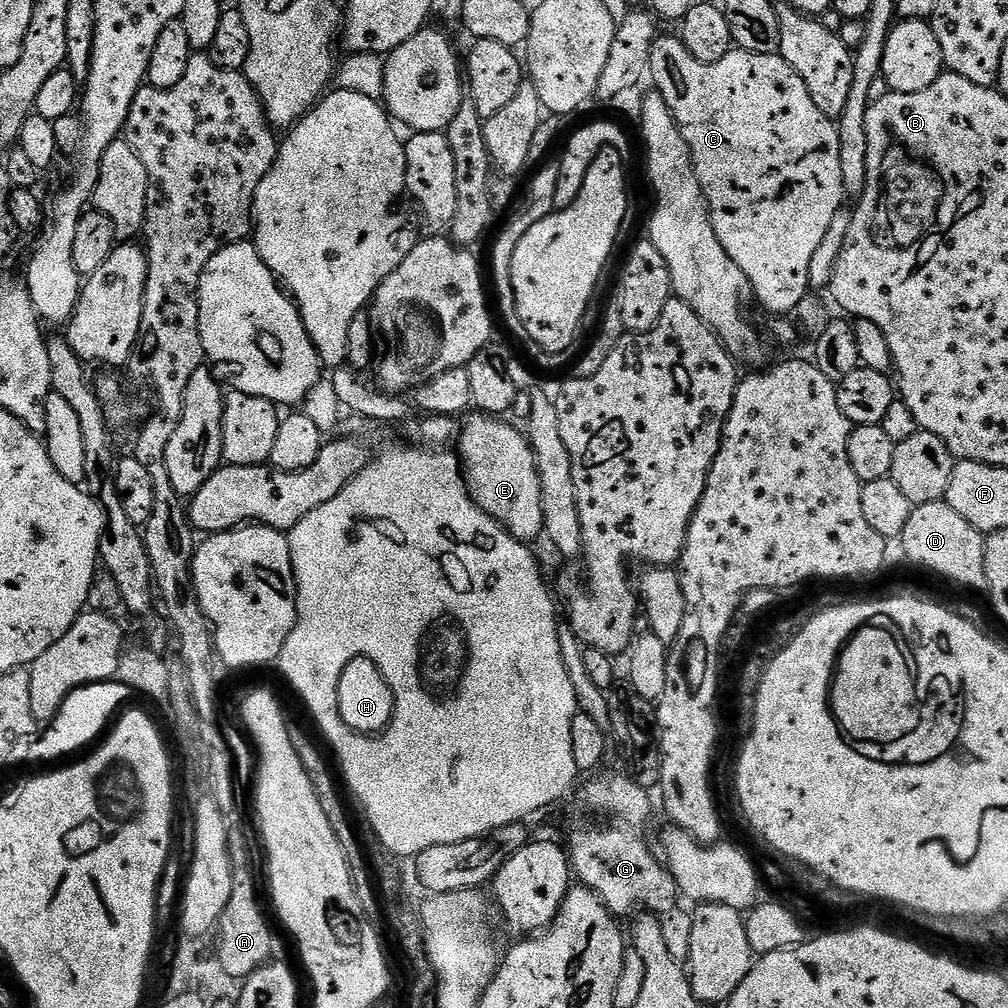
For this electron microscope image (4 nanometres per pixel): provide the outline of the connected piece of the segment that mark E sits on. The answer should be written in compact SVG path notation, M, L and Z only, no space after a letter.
M472 415L458 432L458 459L464 473L464 486L476 507L503 524L515 540L532 542L536 535L543 533L544 519L542 486L528 437L516 429L519 427L515 423L503 424L504 420L495 415Z

